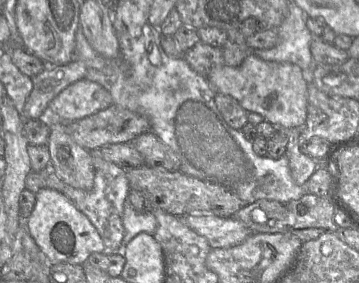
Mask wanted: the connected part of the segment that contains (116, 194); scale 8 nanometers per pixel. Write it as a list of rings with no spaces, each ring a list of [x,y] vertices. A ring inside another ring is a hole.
[[[100,150],[88,151],[91,153],[94,167],[93,188],[89,191],[84,191],[65,185],[62,193],[90,220],[103,241],[105,252],[110,255],[121,248],[121,241],[124,235],[122,224],[123,205],[130,190],[129,183],[126,171],[106,161],[101,156]]]

